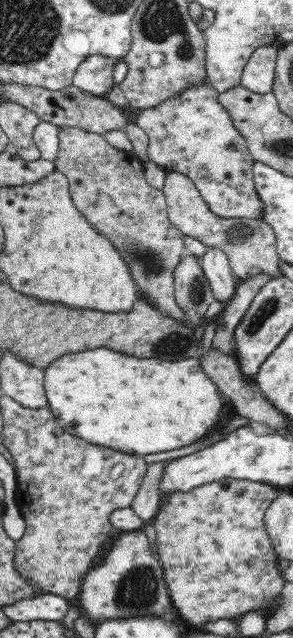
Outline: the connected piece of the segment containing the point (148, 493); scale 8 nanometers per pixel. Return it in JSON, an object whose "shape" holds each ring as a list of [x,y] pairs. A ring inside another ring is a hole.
{"shape":[[[167,462],[150,464],[148,466],[143,482],[140,484],[140,489],[135,495],[130,507],[133,512],[139,516],[143,524],[152,524],[154,516],[159,512],[160,504],[163,500],[159,497],[159,478],[163,474],[163,466]]]}

